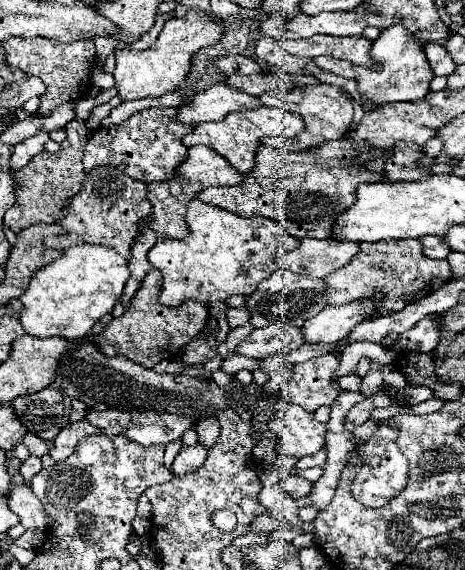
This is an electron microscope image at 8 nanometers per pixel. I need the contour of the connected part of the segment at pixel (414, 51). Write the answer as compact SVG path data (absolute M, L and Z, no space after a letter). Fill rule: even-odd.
M396 22L394 26L386 28L380 32L380 36L372 43L371 57L380 64L378 68L362 68L356 66L358 78L358 90L362 92L362 100L384 106L390 102L400 102L400 100L420 100L430 92L430 82L434 78L434 72L430 70L430 64L424 54L424 42L416 40L404 26L402 22ZM392 42L398 44L396 56Z

